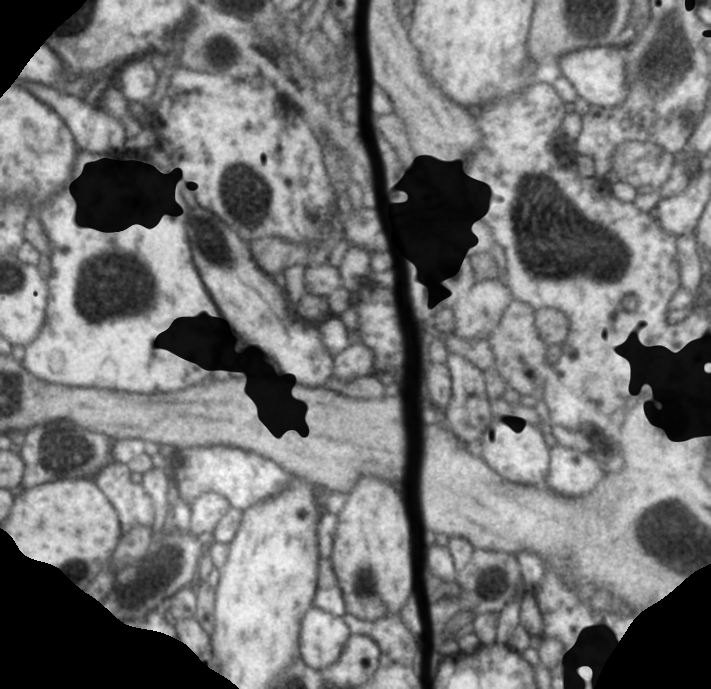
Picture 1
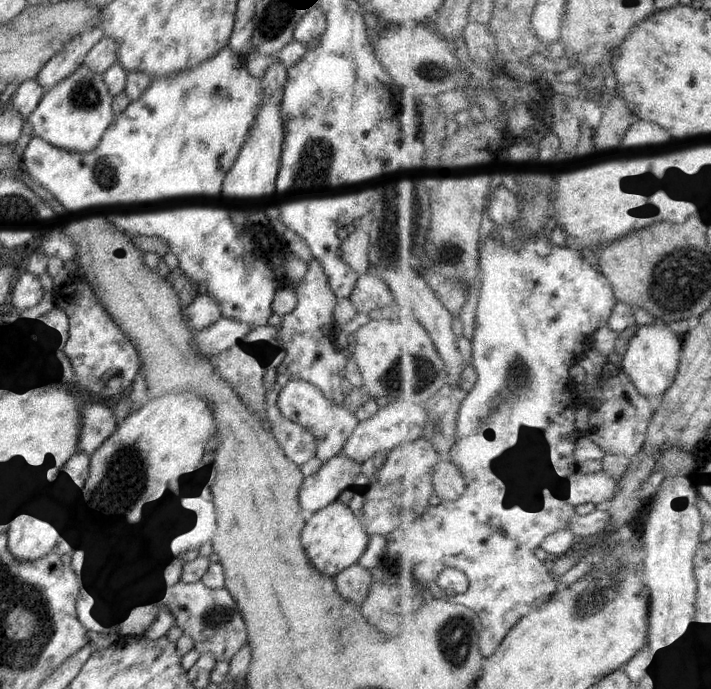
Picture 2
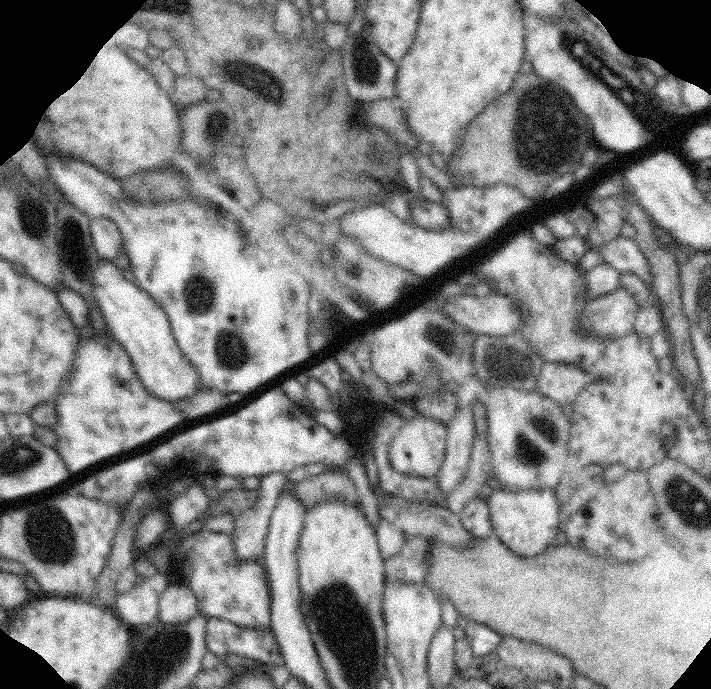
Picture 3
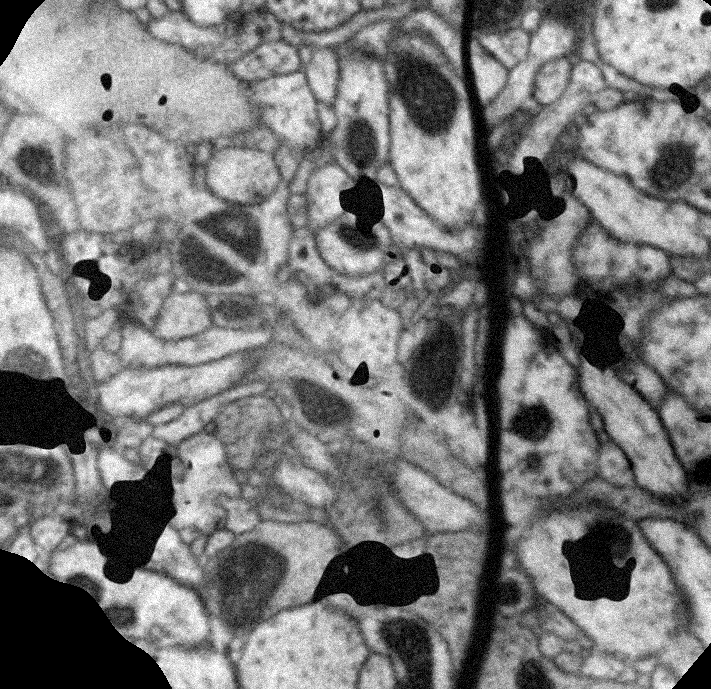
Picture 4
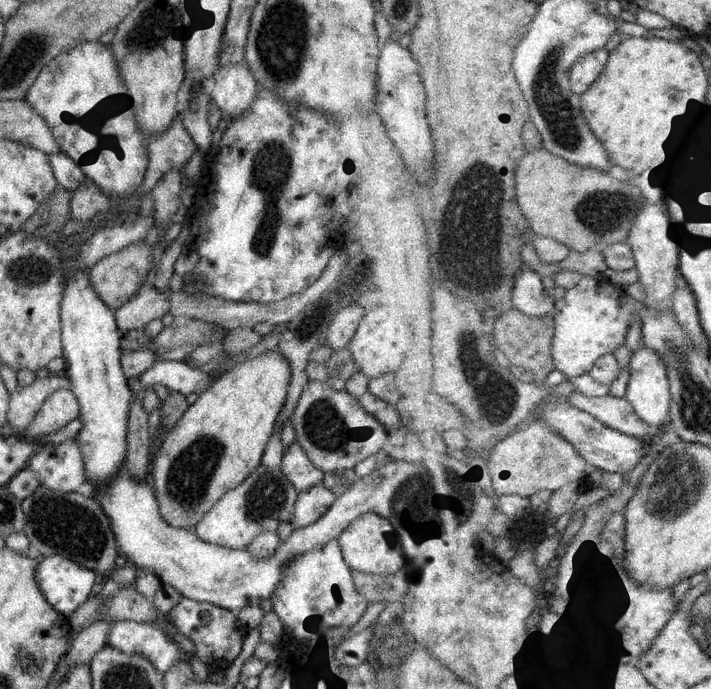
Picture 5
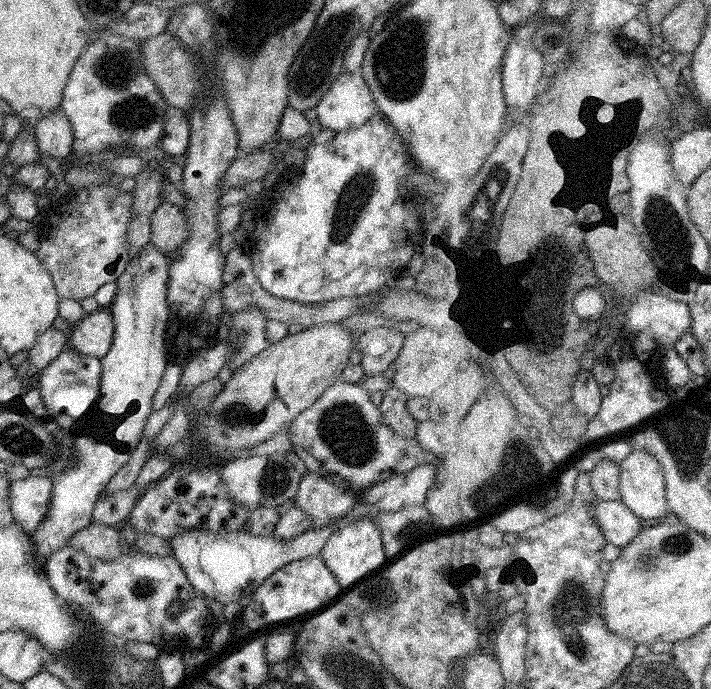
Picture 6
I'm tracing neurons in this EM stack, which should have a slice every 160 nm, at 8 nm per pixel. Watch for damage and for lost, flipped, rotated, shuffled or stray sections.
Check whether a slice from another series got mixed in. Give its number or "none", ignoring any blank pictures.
none

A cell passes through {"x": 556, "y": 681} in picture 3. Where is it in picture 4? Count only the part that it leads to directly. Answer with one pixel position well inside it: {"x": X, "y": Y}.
{"x": 240, "y": 32}

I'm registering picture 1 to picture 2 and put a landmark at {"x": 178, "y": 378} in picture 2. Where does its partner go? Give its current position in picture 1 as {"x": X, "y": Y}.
{"x": 339, "y": 446}

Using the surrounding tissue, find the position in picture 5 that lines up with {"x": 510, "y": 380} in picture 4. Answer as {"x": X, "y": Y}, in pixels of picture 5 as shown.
{"x": 262, "y": 193}

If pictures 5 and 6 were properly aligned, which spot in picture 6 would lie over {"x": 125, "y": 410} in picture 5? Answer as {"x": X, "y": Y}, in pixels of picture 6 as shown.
{"x": 158, "y": 356}

